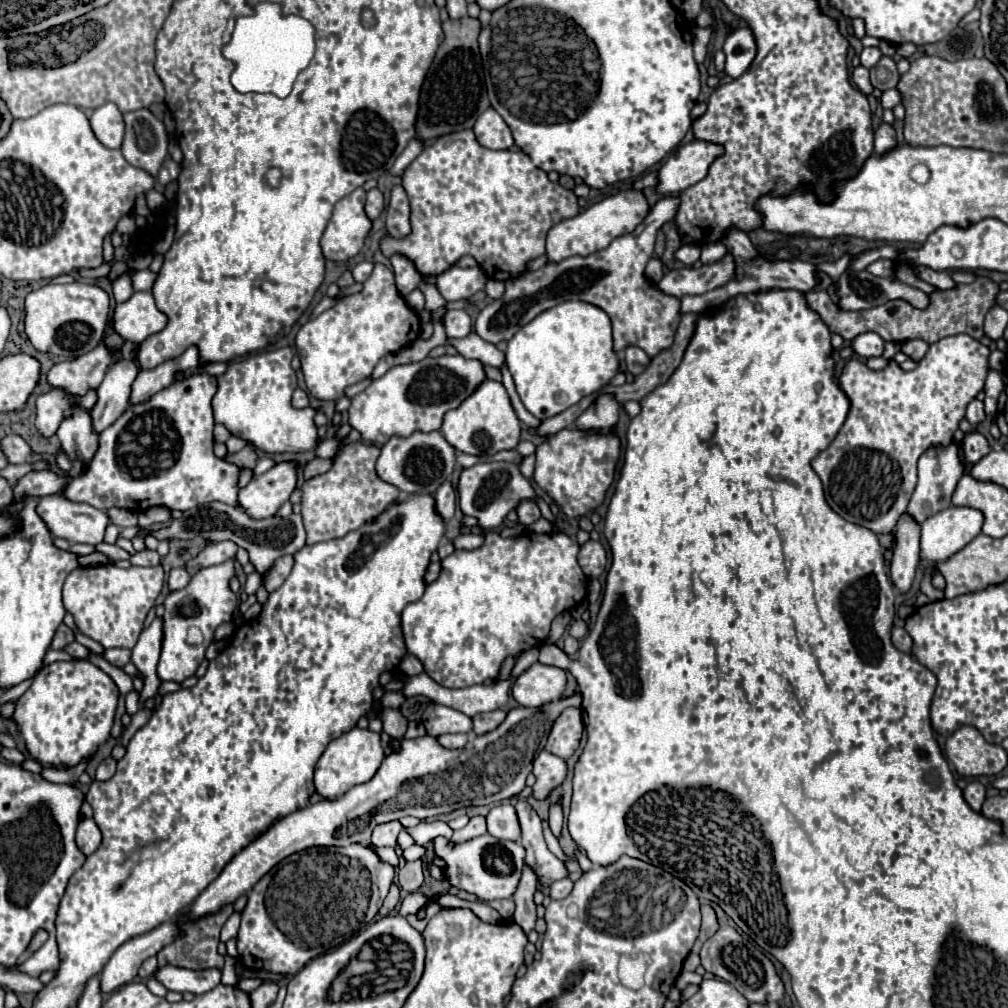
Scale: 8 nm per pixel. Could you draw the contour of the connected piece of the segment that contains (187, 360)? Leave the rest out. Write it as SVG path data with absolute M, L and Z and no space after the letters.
M196 346L184 350L178 358L166 360L152 370L140 370L138 378L134 380L134 388L130 394L130 404L146 402L156 392L168 388L170 384L186 378L190 374L210 374L220 376L226 370L226 362L206 362L200 364L200 352Z

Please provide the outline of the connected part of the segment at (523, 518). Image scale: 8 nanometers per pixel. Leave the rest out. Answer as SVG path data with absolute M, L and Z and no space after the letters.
M524 500L524 502L516 508L516 512L518 512L520 524L524 524L524 526L530 526L532 522L536 522L536 520L540 518L540 508L538 508L536 502L532 502L532 500Z

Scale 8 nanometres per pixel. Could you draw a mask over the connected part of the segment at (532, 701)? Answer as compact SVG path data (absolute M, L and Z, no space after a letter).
M534 662L512 684L512 696L520 706L542 708L554 700L560 700L566 690L566 672L556 666Z

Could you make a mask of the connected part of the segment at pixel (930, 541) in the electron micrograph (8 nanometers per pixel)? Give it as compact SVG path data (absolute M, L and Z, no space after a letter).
M946 508L926 520L922 524L922 534L920 534L920 568L922 570L934 570L936 564L948 560L952 554L962 550L974 536L980 534L982 528L982 512L974 512L974 508Z

